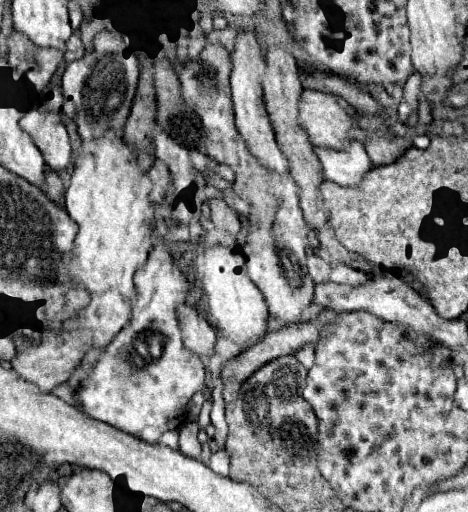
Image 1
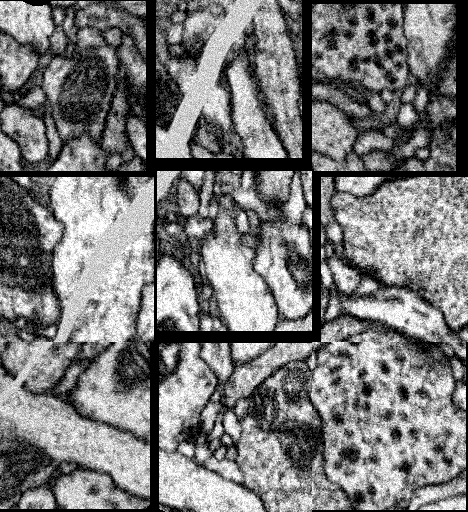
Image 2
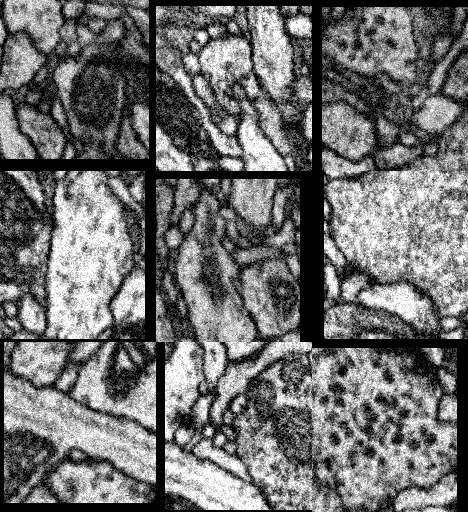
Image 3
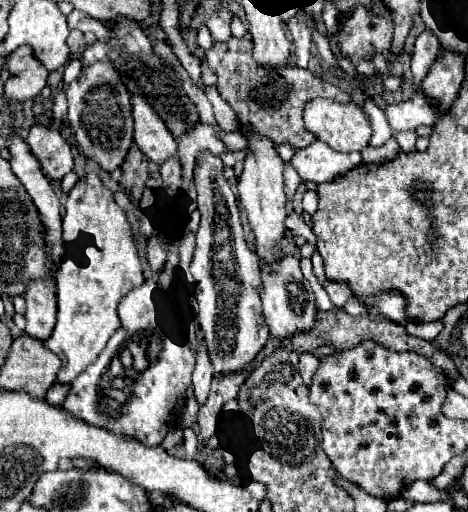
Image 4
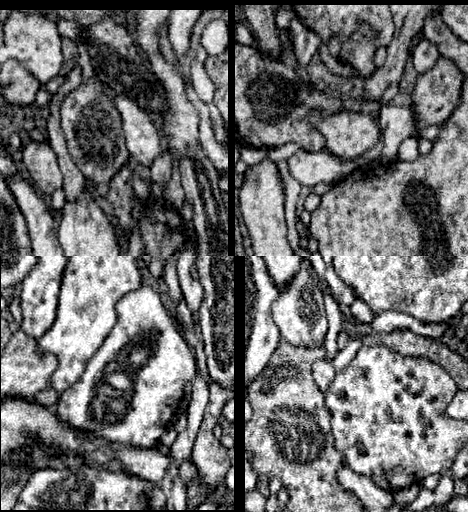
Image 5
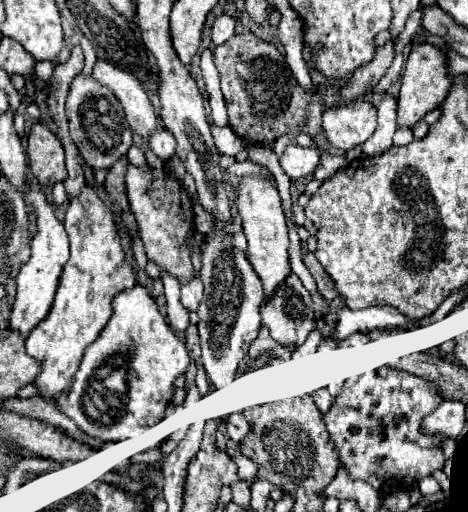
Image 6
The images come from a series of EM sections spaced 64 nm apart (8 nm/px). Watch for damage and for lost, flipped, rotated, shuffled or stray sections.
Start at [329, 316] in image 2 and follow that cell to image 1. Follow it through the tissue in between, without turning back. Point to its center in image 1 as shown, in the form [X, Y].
[311, 313]

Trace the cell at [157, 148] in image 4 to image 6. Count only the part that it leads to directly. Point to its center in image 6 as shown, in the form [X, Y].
[145, 122]

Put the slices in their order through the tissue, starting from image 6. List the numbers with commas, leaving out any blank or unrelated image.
6, 5, 4, 3, 2, 1

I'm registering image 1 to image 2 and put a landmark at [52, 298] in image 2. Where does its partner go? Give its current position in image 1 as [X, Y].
[59, 296]

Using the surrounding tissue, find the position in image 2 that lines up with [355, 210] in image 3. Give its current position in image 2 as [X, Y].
[360, 223]

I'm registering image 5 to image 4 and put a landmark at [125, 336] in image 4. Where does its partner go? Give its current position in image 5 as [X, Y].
[126, 334]

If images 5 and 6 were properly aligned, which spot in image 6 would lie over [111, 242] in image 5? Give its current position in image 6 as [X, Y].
[114, 224]

